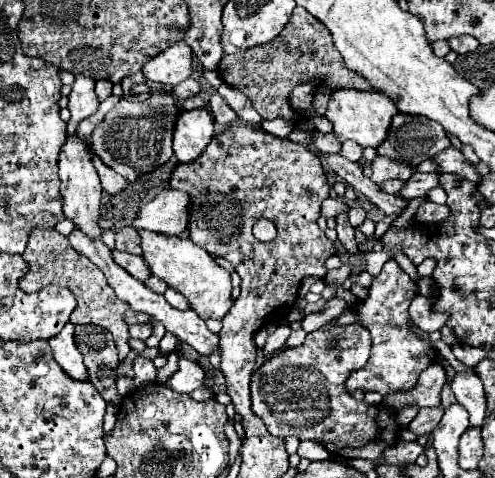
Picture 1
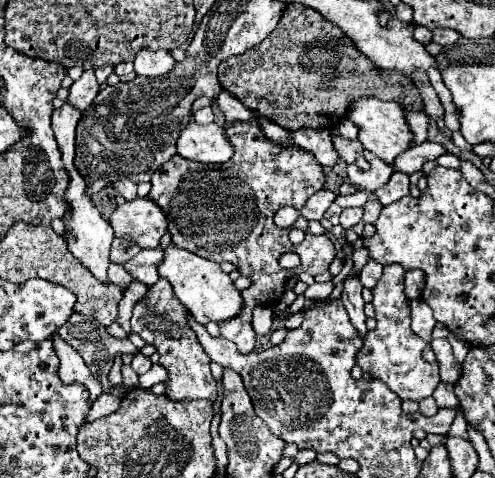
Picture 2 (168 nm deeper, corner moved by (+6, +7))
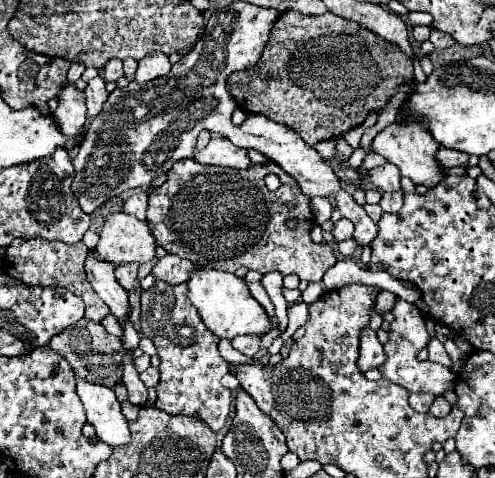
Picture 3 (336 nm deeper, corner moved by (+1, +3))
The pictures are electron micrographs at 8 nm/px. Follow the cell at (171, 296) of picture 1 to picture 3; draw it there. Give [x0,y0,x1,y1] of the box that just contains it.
[141,280,231,434]

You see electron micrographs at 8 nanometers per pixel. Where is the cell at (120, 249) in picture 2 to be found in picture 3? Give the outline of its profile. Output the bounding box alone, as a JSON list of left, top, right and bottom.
[115,264,139,292]

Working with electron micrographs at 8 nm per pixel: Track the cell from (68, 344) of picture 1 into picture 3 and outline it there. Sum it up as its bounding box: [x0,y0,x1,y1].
[77,380,131,446]

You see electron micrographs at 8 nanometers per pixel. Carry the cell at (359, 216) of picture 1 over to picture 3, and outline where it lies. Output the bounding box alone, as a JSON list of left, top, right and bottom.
[331,218,353,242]

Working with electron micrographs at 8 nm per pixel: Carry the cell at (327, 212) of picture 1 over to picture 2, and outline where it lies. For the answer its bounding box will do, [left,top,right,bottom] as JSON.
[336,190,368,208]

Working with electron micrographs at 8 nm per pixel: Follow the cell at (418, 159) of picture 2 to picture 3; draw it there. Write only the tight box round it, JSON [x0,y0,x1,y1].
[437,148,469,168]

